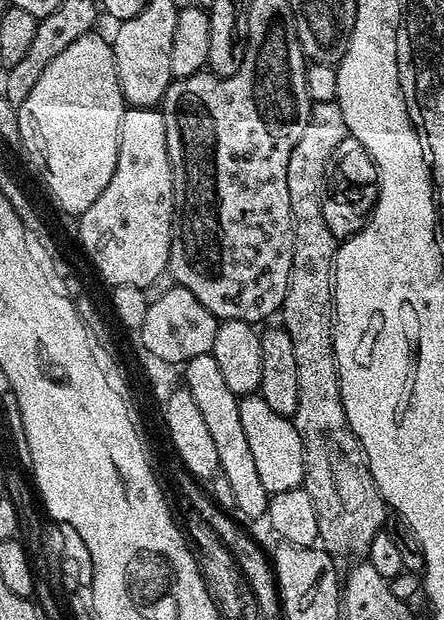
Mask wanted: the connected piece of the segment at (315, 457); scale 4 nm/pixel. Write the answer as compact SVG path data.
M338 102L315 103L311 116L305 125L305 133L301 133L301 141L293 145L293 153L289 153L289 205L293 209L293 265L289 273L289 289L285 293L285 301L281 308L281 325L289 333L289 341L293 341L293 353L297 356L297 409L293 416L296 429L301 433L303 452L307 462L305 486L309 497L313 497L313 505L317 513L319 526L319 543L336 560L354 560L366 556L369 545L373 545L373 537L384 530L383 522L389 516L389 508L383 502L381 493L367 470L367 458L358 437L353 433L349 421L345 417L345 409L341 405L341 389L339 374L335 360L335 332L333 330L333 304L335 293L333 280L335 277L335 252L337 240L329 233L329 225L325 225L325 217L321 213L323 184L327 178L329 164L335 147L341 145L349 137L345 113L341 113Z

